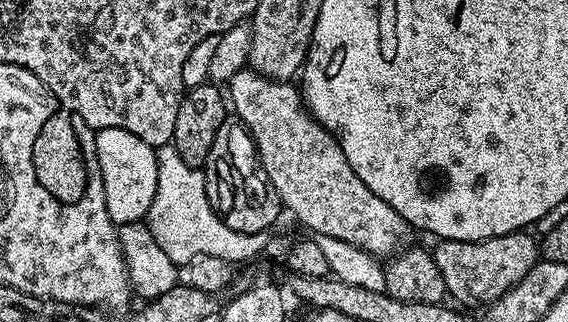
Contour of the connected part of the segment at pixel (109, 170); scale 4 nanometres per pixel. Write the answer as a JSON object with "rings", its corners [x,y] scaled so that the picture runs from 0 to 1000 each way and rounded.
{"rings":[[[176,398],[167,407],[165,450],[169,491],[176,516],[176,540],[183,565],[183,627],[190,640],[190,665],[202,702],[239,696],[255,686],[261,652],[268,640],[268,615],[275,615],[275,540],[278,537],[278,478],[273,460],[254,429],[239,429],[217,398]]]}

